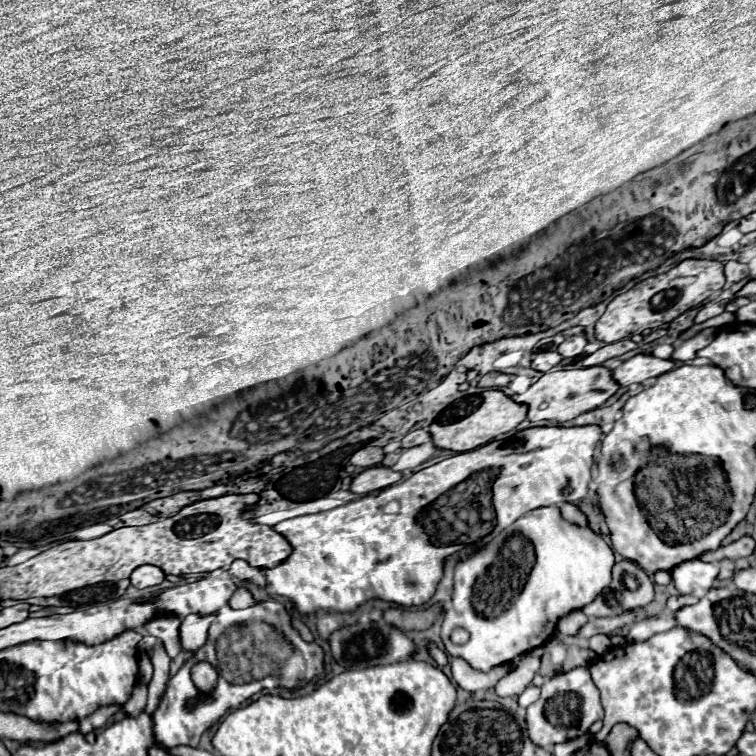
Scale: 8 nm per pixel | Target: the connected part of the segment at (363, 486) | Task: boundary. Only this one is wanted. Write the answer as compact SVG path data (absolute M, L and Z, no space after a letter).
M372 466L372 468L366 468L362 474L358 474L354 480L352 480L352 486L350 490L354 494L370 494L370 492L378 492L382 488L388 488L396 482L402 480L402 474L392 470L392 468L386 468L386 466Z

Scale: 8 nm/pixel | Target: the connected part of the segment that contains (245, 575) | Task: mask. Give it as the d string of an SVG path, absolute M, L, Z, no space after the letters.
M236 560L232 566L230 566L230 570L228 570L234 578L238 578L238 580L248 580L250 578L250 568L248 568L248 564L244 562L244 560Z

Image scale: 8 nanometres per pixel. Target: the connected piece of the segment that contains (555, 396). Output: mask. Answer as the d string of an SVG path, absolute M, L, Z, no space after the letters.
M604 366L580 368L580 370L556 370L546 372L536 384L532 384L524 394L514 394L512 400L518 404L528 406L528 420L552 420L552 422L566 422L572 420L588 410L602 406L620 386L612 380L612 372Z

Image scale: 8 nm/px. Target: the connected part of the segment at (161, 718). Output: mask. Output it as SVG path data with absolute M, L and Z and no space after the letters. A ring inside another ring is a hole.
M187 661L178 670L178 674L168 680L166 692L164 692L164 696L162 696L156 712L152 714L152 720L154 720L154 738L156 738L156 744L162 746L162 748L174 748L174 746L182 746L182 744L196 748L198 742L200 742L200 736L214 722L218 722L230 706L234 706L236 702L244 702L248 698L242 690L238 694L238 690L234 686L226 684L224 678L218 678L216 688L210 690L210 692L198 690L196 684L192 682L192 676L190 676L190 670L192 670L194 664ZM190 702L194 702L194 704L190 704Z

